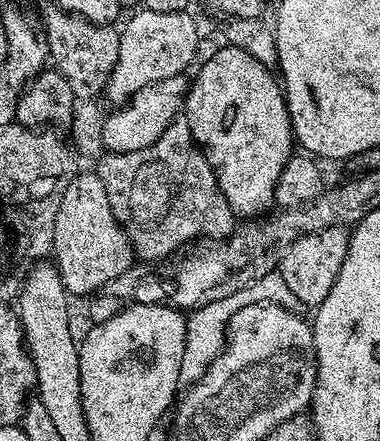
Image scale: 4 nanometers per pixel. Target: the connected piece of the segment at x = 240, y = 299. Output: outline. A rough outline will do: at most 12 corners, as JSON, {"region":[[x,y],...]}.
{"region":[[274,272],[186,317],[182,387],[221,355],[231,316],[256,302],[293,308],[297,297]]}

